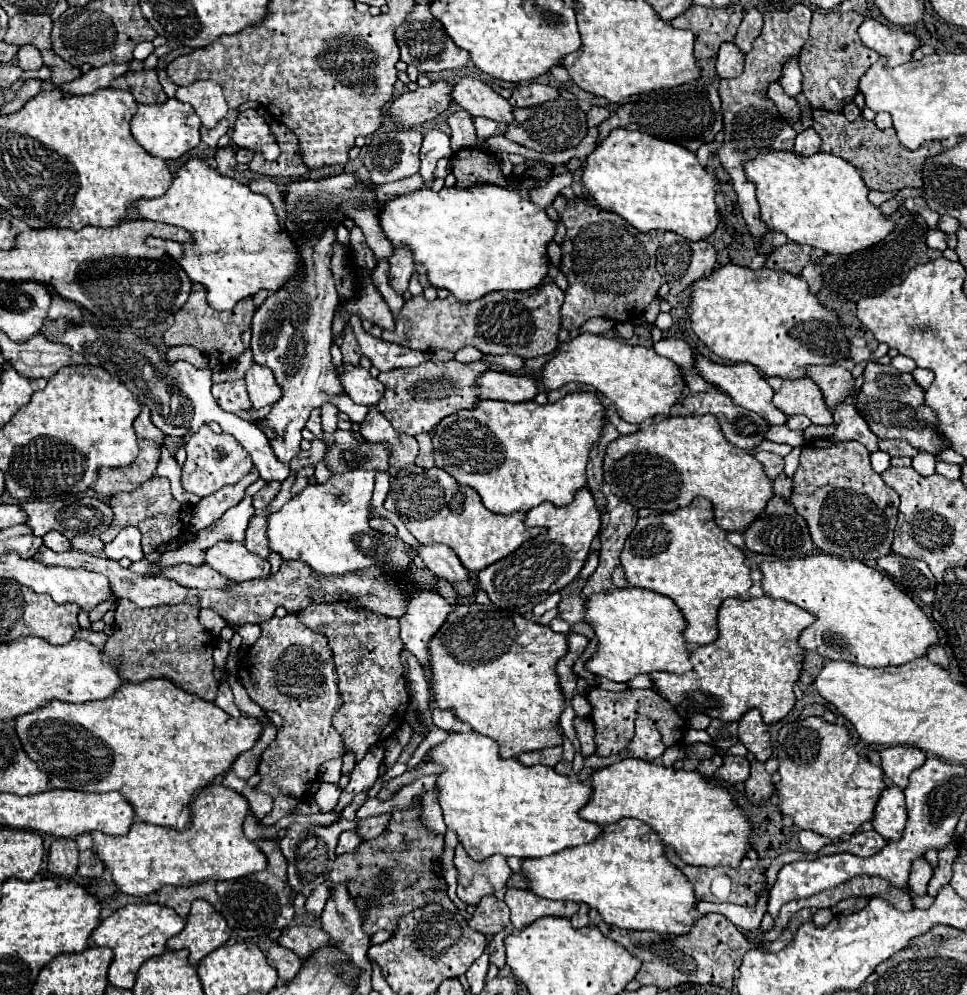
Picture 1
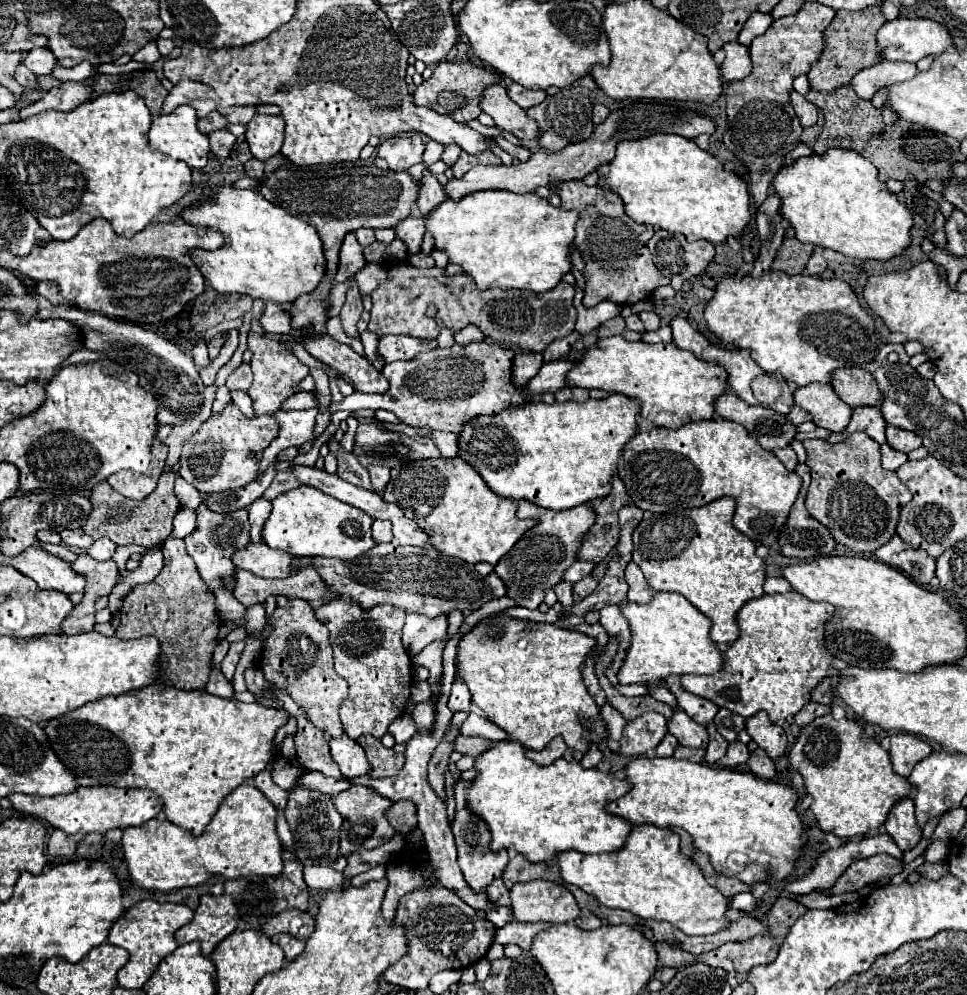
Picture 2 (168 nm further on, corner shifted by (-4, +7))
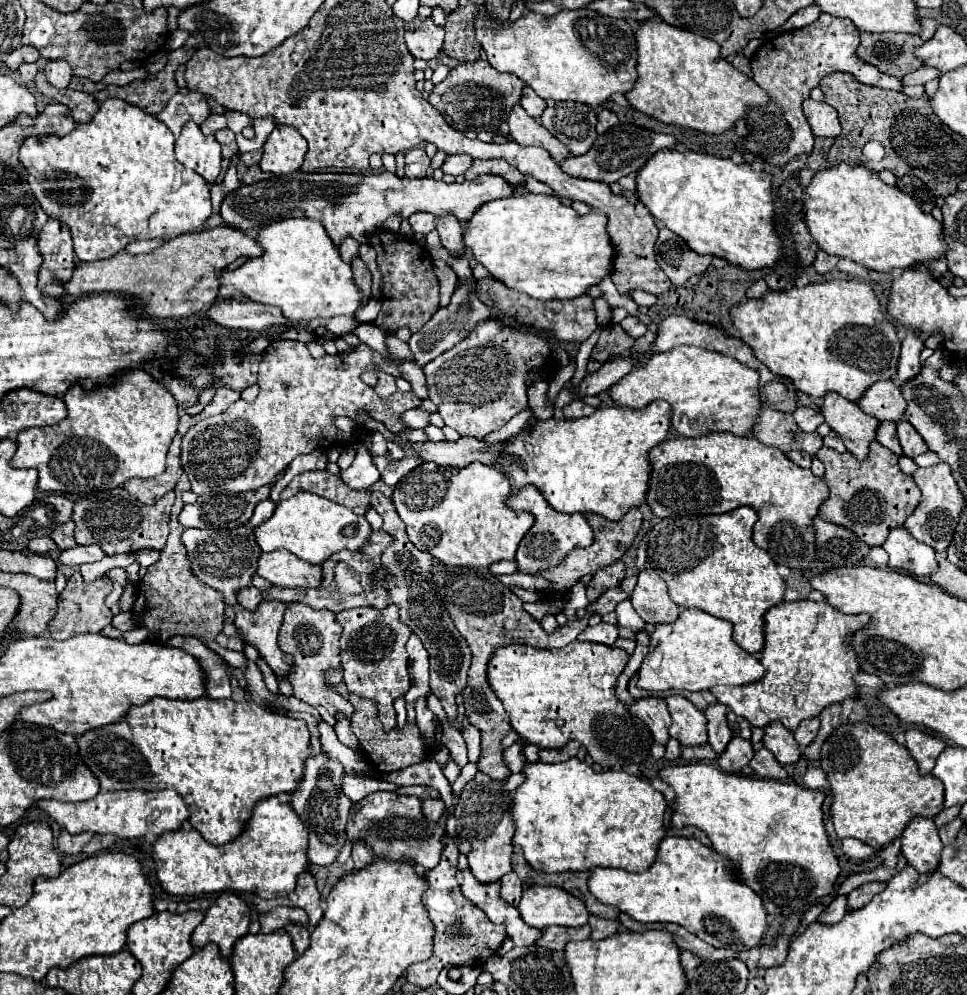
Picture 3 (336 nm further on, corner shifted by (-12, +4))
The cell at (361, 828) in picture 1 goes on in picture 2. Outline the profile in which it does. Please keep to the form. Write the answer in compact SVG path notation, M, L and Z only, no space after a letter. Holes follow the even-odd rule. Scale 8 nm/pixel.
M396 801L386 817L390 817L394 829L398 829L398 833L410 833L414 831L414 827L418 827L418 819L416 819L416 805L412 801Z

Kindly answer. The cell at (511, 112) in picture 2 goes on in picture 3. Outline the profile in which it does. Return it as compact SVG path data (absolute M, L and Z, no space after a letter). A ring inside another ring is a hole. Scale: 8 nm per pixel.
M516 104L510 110L510 116L508 116L506 122L510 126L510 138L516 140L518 144L522 144L522 146L542 146L556 158L556 162L570 156L568 148L562 146L562 142L558 138L554 138L536 118L528 116L526 110L520 104Z

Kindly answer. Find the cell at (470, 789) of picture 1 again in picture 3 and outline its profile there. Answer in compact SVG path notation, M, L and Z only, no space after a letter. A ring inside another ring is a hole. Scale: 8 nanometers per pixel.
M570 758L558 764L526 762L524 782L512 794L512 820L516 832L512 844L520 846L528 864L540 872L582 872L596 866L622 868L630 872L644 872L656 858L660 840L666 834L664 810L666 800L662 792L654 790L650 782L630 776L626 772L602 770L594 772L588 764L578 758Z

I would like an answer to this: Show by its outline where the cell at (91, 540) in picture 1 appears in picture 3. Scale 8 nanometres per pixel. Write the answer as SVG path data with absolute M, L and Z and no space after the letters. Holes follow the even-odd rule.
M68 522L68 524L60 524L50 536L52 536L52 540L56 542L56 546L58 546L60 550L78 546L76 540L74 540L74 524L72 524L72 522Z

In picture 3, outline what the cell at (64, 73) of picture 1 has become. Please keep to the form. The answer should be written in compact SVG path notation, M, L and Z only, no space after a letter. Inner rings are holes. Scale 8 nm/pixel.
M20 46L20 48L16 48L14 52L10 52L10 56L6 58L6 66L8 66L10 70L16 70L18 64L22 64L22 62L36 62L38 58L40 58L38 48Z

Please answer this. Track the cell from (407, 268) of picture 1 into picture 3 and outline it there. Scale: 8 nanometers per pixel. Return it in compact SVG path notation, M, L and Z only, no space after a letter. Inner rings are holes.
M418 212L418 214L414 214L414 216L408 218L414 234L430 234L434 230L434 220L436 218L430 216L430 214L426 214L426 212Z

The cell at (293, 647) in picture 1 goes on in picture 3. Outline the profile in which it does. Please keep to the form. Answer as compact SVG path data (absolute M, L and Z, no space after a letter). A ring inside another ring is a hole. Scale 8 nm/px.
M288 604L282 620L282 628L278 632L278 646L282 652L290 654L294 664L288 672L288 680L294 686L294 696L306 704L322 706L332 716L344 712L346 718L352 718L354 706L342 698L342 694L326 682L328 672L342 672L340 664L340 638L342 628L334 620L334 612L330 610L312 610L306 604Z

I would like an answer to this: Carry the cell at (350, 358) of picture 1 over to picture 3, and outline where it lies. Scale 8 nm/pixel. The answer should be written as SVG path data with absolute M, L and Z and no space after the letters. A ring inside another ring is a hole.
M358 258L352 260L352 272L354 272L354 284L358 284L360 292L370 300L370 286L372 286L372 274L366 268L366 264Z

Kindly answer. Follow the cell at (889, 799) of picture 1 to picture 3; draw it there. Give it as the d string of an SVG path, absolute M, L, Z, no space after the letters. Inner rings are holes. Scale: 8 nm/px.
M912 818L902 832L902 854L918 872L934 872L940 862L942 842L930 818Z

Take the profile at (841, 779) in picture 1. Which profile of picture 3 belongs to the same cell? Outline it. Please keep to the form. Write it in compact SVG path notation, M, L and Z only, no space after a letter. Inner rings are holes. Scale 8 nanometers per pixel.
M856 722L856 724L842 724L838 726L822 744L820 750L820 768L826 774L826 780L830 782L832 790L832 822L838 838L858 838L864 844L872 846L874 850L890 844L894 838L898 838L904 830L904 826L910 822L914 816L926 816L932 818L936 816L944 806L942 806L942 796L944 796L944 786L940 780L934 776L920 776L916 762L910 758L908 750L900 744L896 744L888 734L874 730L866 722Z

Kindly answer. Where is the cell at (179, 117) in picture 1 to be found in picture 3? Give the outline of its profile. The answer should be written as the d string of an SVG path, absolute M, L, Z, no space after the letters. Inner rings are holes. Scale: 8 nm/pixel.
M184 124L176 138L174 152L180 164L198 172L206 182L214 182L220 174L220 144L216 138L206 138L198 124Z

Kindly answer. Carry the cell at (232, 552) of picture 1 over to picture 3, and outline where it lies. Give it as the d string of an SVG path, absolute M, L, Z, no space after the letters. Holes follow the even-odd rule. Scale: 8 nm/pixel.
M274 550L260 554L258 570L264 580L280 588L316 588L322 580L322 568L300 560L286 550Z

